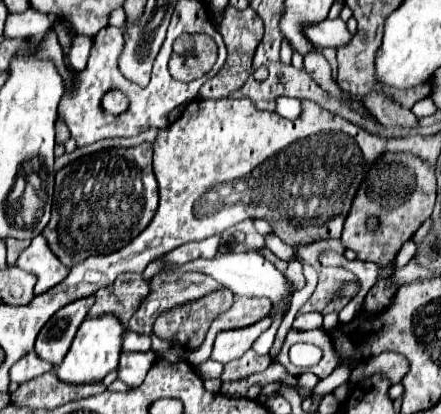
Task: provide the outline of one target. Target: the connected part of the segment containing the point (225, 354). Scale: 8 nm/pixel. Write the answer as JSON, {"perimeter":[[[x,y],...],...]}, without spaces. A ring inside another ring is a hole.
{"perimeter":[[[271,315],[261,319],[259,323],[253,323],[253,327],[241,327],[241,331],[221,331],[215,339],[215,347],[211,353],[213,361],[229,363],[233,359],[243,357],[247,349],[251,349],[253,341],[271,325]]]}

